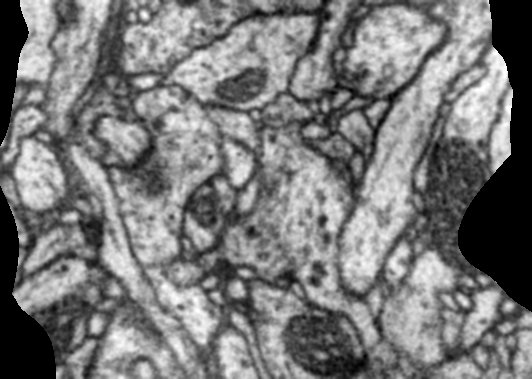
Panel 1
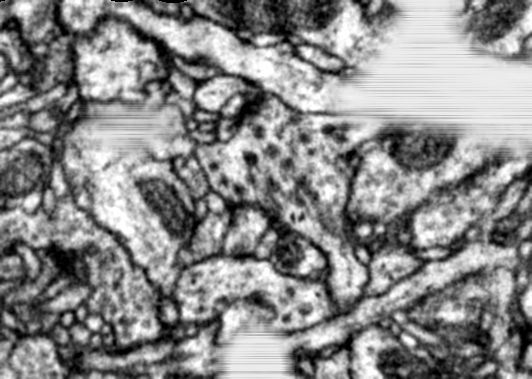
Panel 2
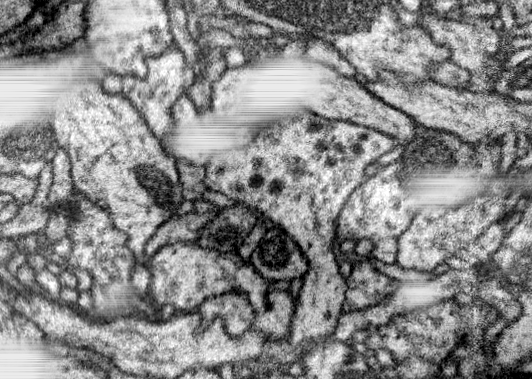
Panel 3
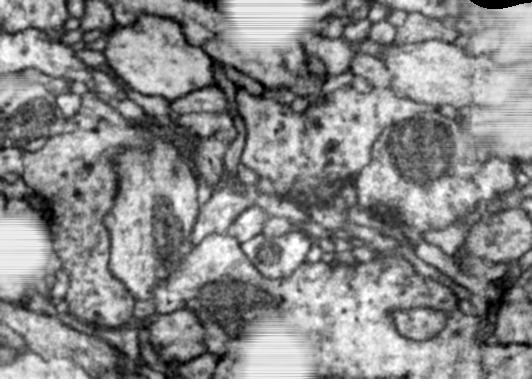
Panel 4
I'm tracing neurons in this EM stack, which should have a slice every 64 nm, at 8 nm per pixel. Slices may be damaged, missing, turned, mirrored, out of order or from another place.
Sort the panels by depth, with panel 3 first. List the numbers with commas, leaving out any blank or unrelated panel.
3, 2, 1, 4

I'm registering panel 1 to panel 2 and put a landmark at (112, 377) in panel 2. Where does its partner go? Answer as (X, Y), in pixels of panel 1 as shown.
(101, 21)

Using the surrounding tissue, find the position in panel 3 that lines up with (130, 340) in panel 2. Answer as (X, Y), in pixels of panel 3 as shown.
(103, 311)

